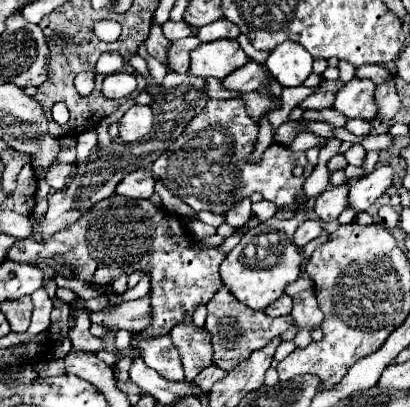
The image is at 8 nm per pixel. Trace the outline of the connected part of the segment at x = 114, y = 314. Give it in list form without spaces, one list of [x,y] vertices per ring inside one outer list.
[[[148,295],[136,299],[136,301],[124,301],[116,305],[114,309],[106,307],[104,311],[90,313],[90,321],[108,327],[110,331],[126,329],[126,331],[142,331],[152,323],[152,307]]]

